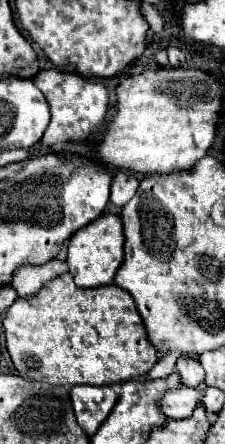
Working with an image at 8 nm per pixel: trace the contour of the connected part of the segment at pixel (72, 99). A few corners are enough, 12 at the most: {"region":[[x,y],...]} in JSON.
{"region":[[77,74],[33,78],[51,122],[41,144],[83,142],[105,122],[109,94]]}

